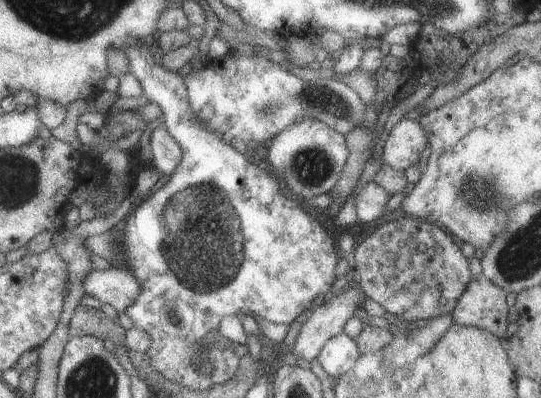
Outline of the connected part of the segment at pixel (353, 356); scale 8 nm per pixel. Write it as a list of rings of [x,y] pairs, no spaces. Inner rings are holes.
[[[342,332],[325,345],[318,359],[328,374],[339,379],[358,365],[361,355],[356,338]]]

